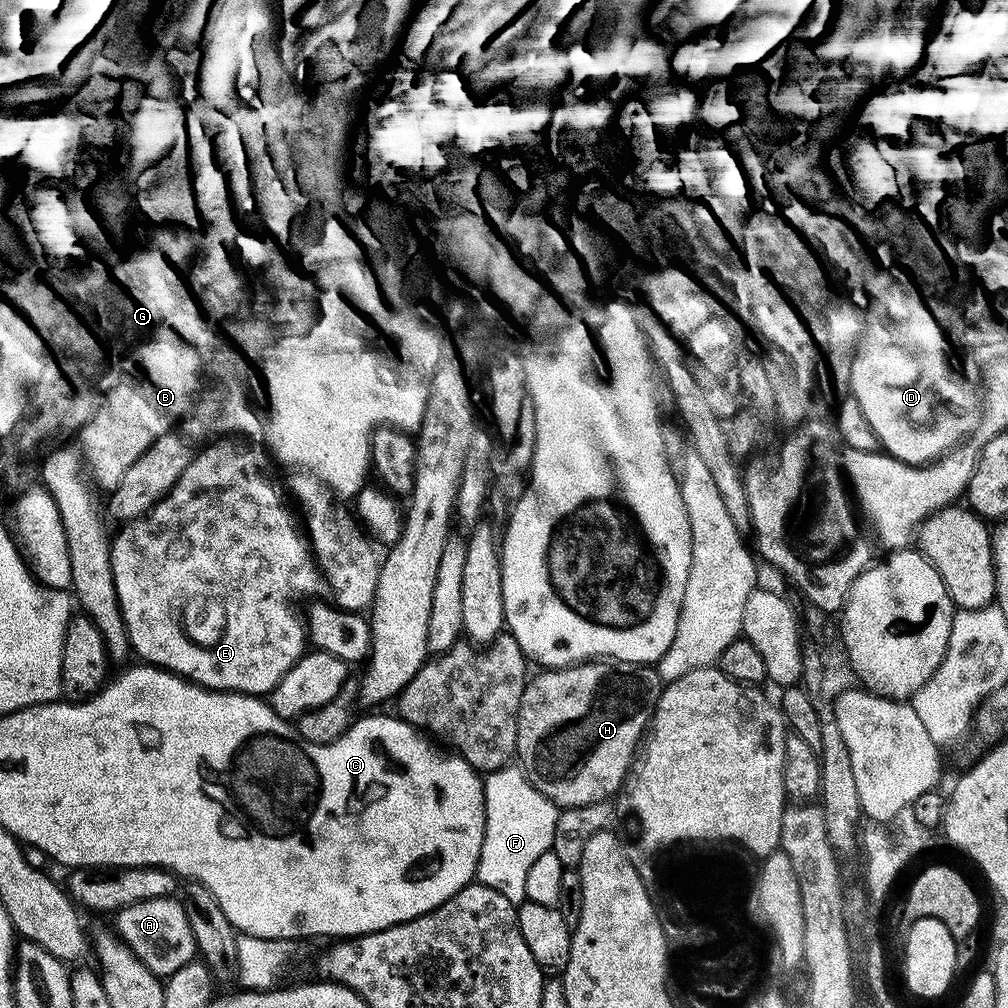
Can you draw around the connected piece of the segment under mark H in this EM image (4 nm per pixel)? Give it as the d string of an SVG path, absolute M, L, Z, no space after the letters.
M597 658L583 664L571 664L569 668L540 670L535 676L536 673L524 685L516 723L515 759L524 775L560 810L602 803L615 797L629 779L634 757L660 701L662 681L655 667L605 662Z

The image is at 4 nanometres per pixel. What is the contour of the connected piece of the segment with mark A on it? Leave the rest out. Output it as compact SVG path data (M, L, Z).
M163 896L162 898L150 898L150 902L134 902L134 906L126 906L115 913L114 920L116 920L116 926L114 926L116 936L146 966L146 970L152 971L158 977L170 977L176 971L197 959L198 951L194 934L191 933L186 910L179 899L172 896Z

